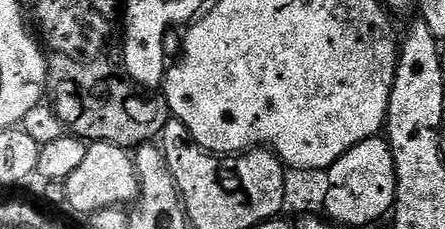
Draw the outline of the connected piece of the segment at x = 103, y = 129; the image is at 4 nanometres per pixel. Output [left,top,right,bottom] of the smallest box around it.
[48,54,172,149]

